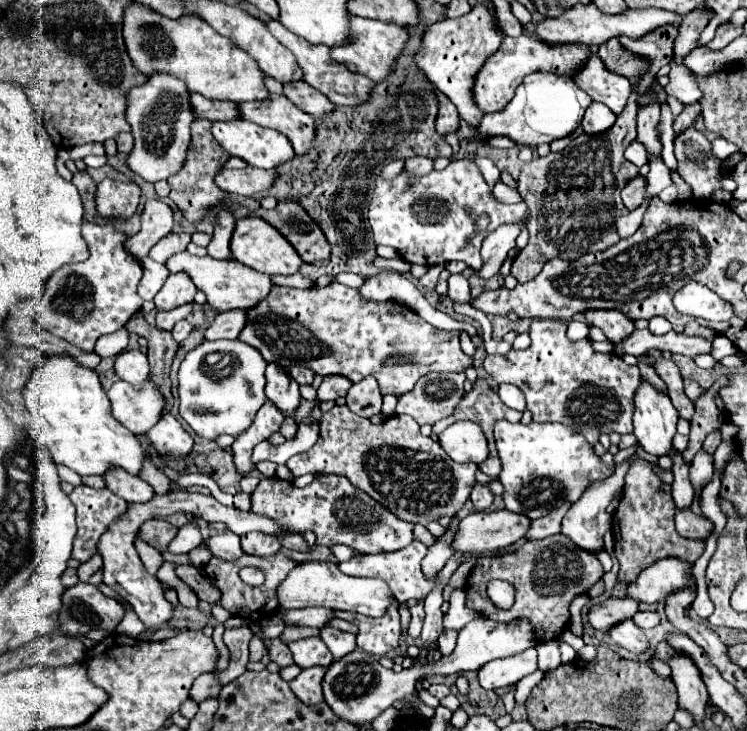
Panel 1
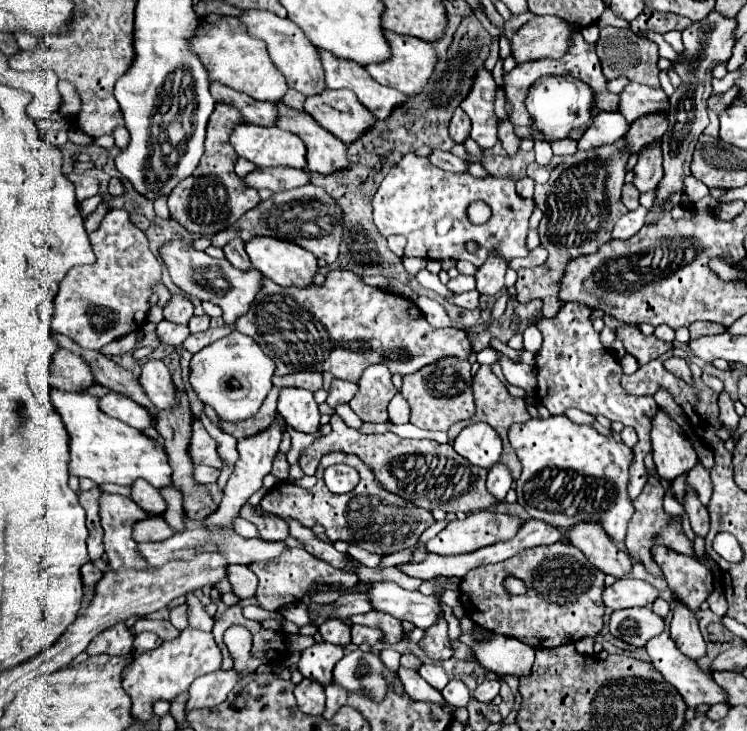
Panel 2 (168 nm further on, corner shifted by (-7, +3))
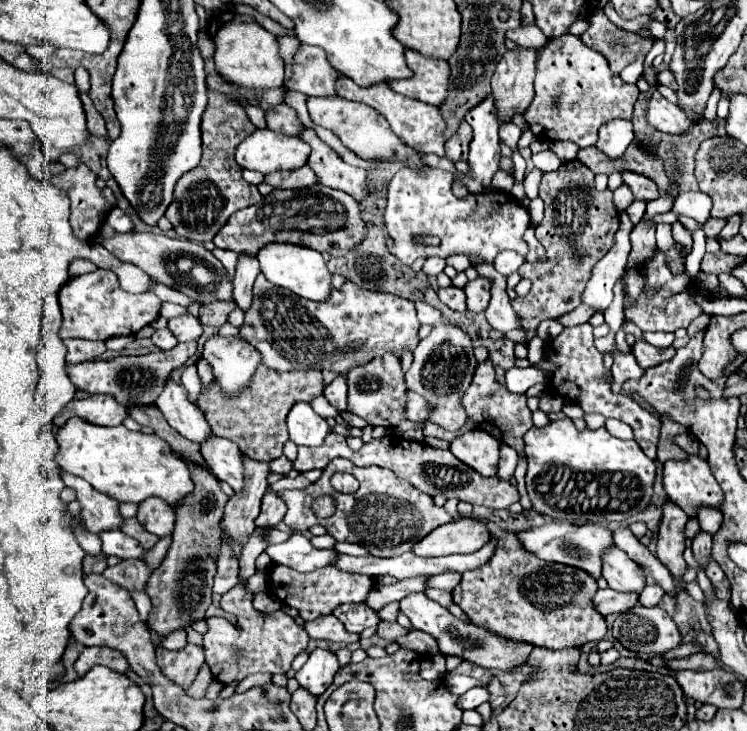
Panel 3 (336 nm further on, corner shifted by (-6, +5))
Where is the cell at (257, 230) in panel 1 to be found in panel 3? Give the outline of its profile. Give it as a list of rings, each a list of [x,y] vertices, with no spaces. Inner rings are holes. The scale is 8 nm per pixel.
[[[266,244],[266,248],[258,250],[258,262],[260,262],[262,274],[272,284],[282,286],[302,298],[322,302],[328,298],[328,294],[332,290],[332,284],[330,284],[332,274],[328,272],[322,254],[312,248],[298,246],[298,244]]]

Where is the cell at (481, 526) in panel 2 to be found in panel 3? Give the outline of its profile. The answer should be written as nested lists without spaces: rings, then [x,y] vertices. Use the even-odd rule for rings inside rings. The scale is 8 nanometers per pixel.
[[[462,518],[452,520],[450,524],[442,524],[442,528],[436,528],[430,532],[430,536],[424,536],[416,546],[416,556],[448,556],[448,554],[470,554],[482,548],[490,540],[488,526],[482,520],[474,518]]]

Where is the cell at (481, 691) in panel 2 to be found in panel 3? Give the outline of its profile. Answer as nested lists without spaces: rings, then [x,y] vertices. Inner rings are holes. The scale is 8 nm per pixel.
[[[474,686],[474,688],[470,688],[466,694],[462,694],[458,698],[458,708],[462,708],[462,710],[470,708],[470,710],[474,710],[482,702],[488,702],[488,700],[490,700],[490,690],[486,686]]]

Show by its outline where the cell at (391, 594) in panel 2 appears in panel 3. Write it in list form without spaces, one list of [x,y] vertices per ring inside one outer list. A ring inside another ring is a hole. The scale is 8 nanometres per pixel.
[[[424,592],[404,596],[400,600],[400,612],[410,618],[410,622],[414,624],[416,630],[434,634],[442,654],[462,656],[464,660],[468,660],[468,662],[472,662],[476,666],[482,666],[482,668],[498,668],[498,670],[506,670],[506,672],[516,670],[518,666],[526,664],[526,658],[528,658],[530,650],[532,650],[532,646],[526,644],[526,642],[506,640],[506,638],[496,636],[496,634],[492,634],[492,632],[488,632],[488,630],[484,630],[480,626],[464,624],[456,616],[452,616],[446,608],[442,608],[438,602],[430,600]]]

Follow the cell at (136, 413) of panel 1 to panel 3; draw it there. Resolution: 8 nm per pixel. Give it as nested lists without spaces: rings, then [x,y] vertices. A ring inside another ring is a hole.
[[[94,394],[84,400],[70,400],[54,424],[62,426],[72,416],[82,416],[88,422],[100,426],[118,426],[128,418],[128,410],[122,408],[112,396]]]

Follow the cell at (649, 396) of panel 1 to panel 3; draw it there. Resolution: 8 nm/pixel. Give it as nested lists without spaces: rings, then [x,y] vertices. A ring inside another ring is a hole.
[[[688,454],[686,460],[666,460],[662,464],[662,482],[670,500],[688,516],[696,516],[698,506],[720,506],[722,490],[714,480],[706,460]]]

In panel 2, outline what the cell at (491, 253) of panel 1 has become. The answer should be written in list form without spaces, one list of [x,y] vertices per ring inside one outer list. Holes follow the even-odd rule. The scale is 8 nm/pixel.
[[[491,256],[485,262],[485,266],[479,268],[475,274],[477,292],[487,296],[495,296],[497,292],[501,292],[505,288],[505,282],[503,282],[505,270],[507,270],[507,262],[501,260],[499,256]]]

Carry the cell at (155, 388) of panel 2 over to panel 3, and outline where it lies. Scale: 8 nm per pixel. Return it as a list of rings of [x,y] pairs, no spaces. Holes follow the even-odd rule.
[[[172,378],[166,380],[166,386],[158,396],[156,406],[162,410],[168,424],[184,438],[192,442],[202,442],[210,434],[210,426],[204,414],[186,398],[184,388],[176,384]]]

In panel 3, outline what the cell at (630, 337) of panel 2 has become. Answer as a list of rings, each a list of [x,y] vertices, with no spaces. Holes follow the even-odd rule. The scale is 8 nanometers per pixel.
[[[636,340],[634,346],[632,346],[632,354],[636,356],[636,362],[642,366],[642,368],[650,368],[650,366],[658,366],[666,360],[670,360],[674,356],[674,348],[656,348],[644,340]]]

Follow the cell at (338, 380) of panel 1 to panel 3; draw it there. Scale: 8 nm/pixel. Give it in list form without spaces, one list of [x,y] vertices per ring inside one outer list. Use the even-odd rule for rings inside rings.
[[[338,376],[334,382],[330,382],[324,388],[324,396],[328,398],[328,402],[336,408],[336,410],[346,410],[346,402],[348,402],[348,388],[346,388],[346,376]]]

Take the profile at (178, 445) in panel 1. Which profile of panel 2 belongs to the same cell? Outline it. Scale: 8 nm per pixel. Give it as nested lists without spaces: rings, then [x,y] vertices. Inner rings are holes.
[[[199,420],[193,422],[193,438],[191,438],[189,454],[195,464],[213,466],[217,470],[223,468],[223,460],[217,452],[217,442],[209,436],[209,432],[203,428],[203,424]]]

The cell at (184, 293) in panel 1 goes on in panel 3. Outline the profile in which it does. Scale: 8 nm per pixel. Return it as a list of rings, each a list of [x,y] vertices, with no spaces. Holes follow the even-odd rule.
[[[182,314],[176,318],[168,320],[168,328],[174,332],[174,336],[180,342],[190,342],[190,340],[198,340],[202,336],[202,324],[196,316],[192,314]]]

